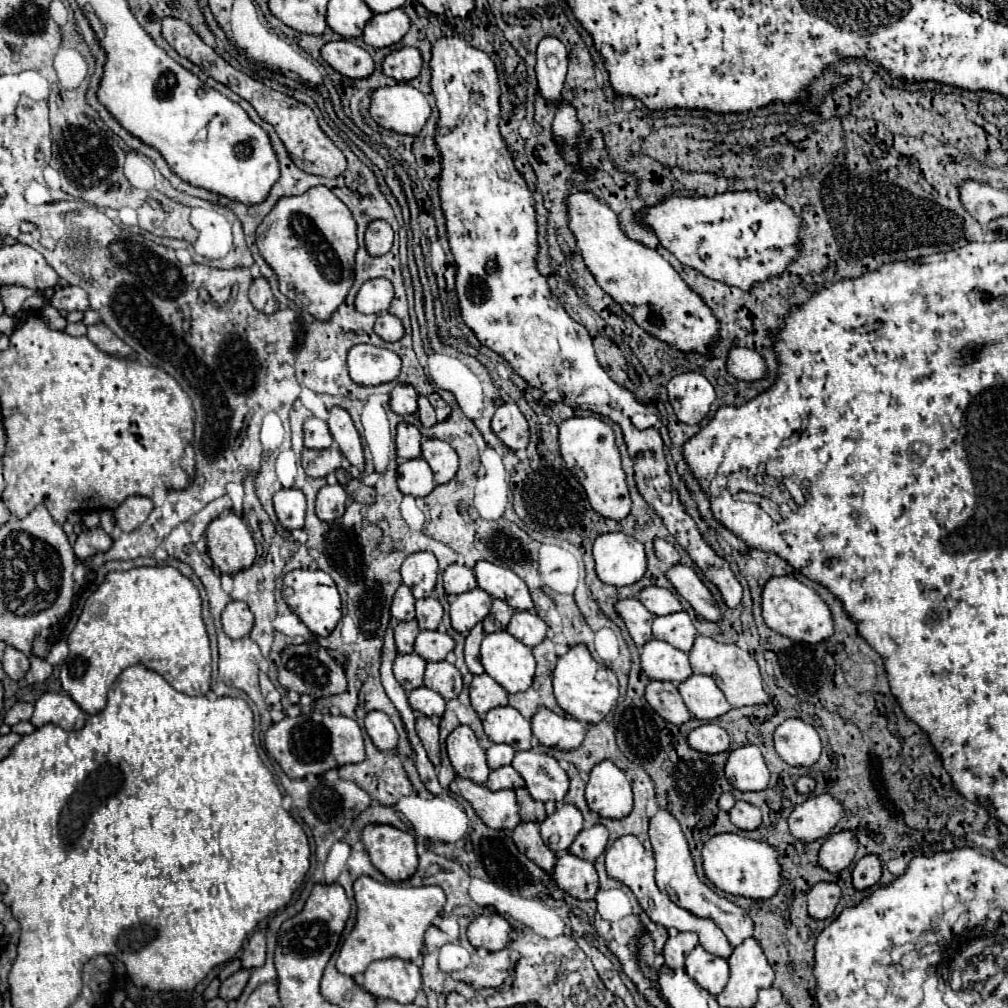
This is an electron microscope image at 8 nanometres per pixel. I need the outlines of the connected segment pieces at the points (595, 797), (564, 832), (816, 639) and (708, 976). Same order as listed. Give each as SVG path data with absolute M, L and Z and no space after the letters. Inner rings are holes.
M600 761L586 785L586 803L590 811L608 819L622 819L632 811L632 789L624 771L612 761Z
M562 805L556 813L540 823L544 843L554 851L566 851L574 837L582 831L582 813L574 805Z
M772 577L770 581L766 581L762 591L762 617L772 631L794 641L820 643L832 635L832 615L828 605L814 589L792 577Z
M696 945L686 957L686 973L708 993L720 995L728 983L728 961Z

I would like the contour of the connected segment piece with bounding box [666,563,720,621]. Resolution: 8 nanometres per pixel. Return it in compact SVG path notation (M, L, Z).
M684 563L670 565L668 571L666 571L666 579L692 605L692 609L698 615L702 615L708 621L720 619L720 609L714 603L710 591L706 589L706 585L700 581L700 577L690 567L686 567Z

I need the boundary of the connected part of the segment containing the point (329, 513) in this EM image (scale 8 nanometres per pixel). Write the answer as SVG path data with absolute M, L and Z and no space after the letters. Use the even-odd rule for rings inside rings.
M326 485L318 491L318 497L316 497L316 515L322 519L322 521L334 521L338 517L342 517L344 509L346 509L346 501L348 501L348 495L346 491L342 489L342 485Z

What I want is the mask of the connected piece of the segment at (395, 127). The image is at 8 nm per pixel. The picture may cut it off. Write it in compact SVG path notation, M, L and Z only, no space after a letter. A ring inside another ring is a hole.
M396 83L392 87L380 87L372 93L370 115L384 129L416 135L430 117L430 105L412 85Z

